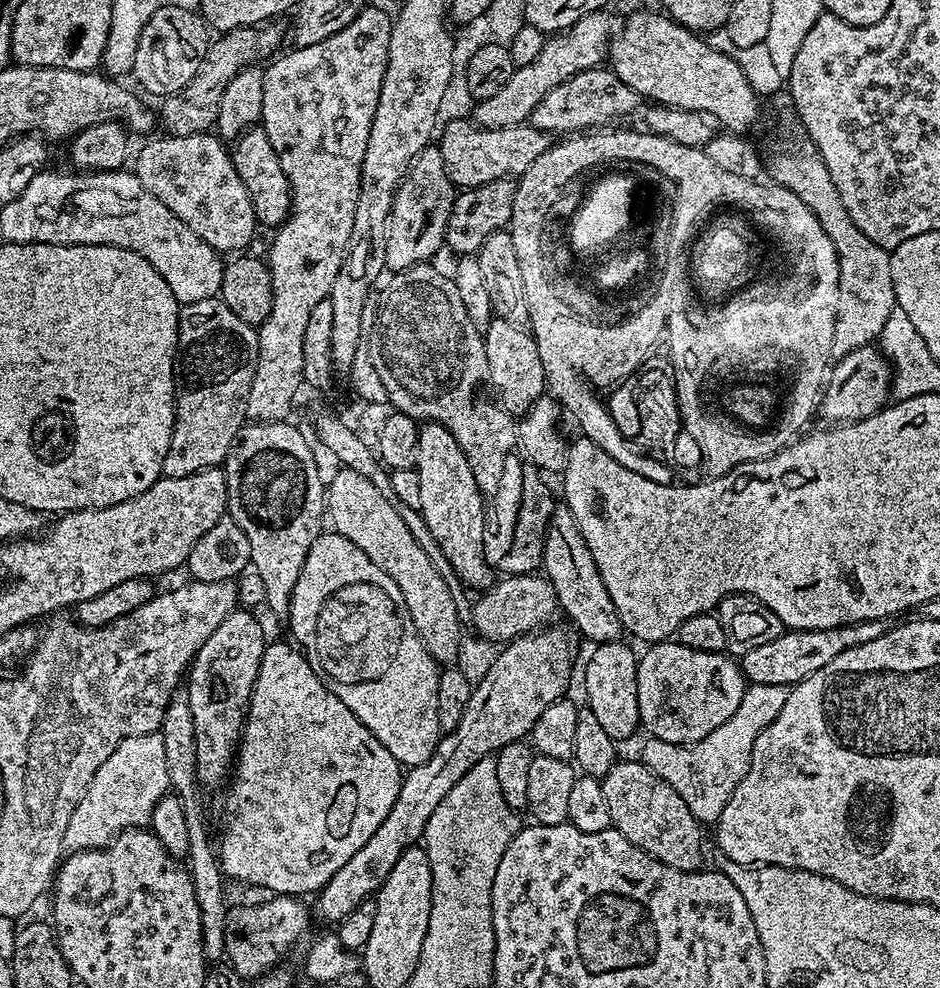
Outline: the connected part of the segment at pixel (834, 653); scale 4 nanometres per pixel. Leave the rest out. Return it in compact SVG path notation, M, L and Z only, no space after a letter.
M867 620L861 624L826 630L786 630L781 636L774 638L774 642L766 642L739 657L738 663L748 684L791 686L810 678L814 670L822 670L822 666L834 662L834 658L838 658L842 650L862 646L862 642L874 642L874 638L881 636L885 630L886 624L882 620Z

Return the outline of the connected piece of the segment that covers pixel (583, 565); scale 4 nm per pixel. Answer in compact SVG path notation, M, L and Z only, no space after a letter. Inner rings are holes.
M566 506L553 507L548 531L544 534L542 572L554 586L559 611L572 619L571 627L585 641L608 644L625 635L626 629L614 606L614 598L610 598L602 582L602 574L598 574L598 566L590 554L590 546L586 546L574 514Z

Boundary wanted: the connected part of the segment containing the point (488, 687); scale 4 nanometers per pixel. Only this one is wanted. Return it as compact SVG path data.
M545 626L528 632L525 636L518 636L515 640L509 640L501 647L504 649L500 648L495 653L490 670L472 689L470 702L466 702L466 714L462 714L462 722L458 722L453 732L441 735L434 754L427 762L413 764L403 773L400 793L398 798L394 798L394 806L390 806L390 814L386 814L382 826L378 826L374 834L370 834L370 842L366 842L366 846L362 846L362 850L358 850L358 854L354 854L354 858L350 858L350 862L346 862L346 866L342 866L342 870L338 870L338 874L334 874L334 878L330 878L330 882L326 882L326 886L320 889L315 897L315 919L317 916L318 919L332 924L331 926L339 925L340 920L350 914L350 910L354 910L364 900L373 899L382 882L386 882L390 870L394 870L394 862L398 862L405 850L413 847L423 837L426 822L430 822L430 814L434 814L434 810L438 810L438 802L442 802L442 798L446 798L446 794L450 794L450 790L454 790L454 786L462 782L462 774L466 774L466 770L470 770L470 766L474 766L474 762L478 762L483 756L492 756L499 752L502 746L515 740L524 740L531 733L534 722L538 722L542 710L565 699L567 692L564 691L572 680L572 671L576 668L576 651L579 650L581 641L571 627L552 627Z

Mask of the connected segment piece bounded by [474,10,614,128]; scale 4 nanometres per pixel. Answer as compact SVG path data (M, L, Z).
M605 10L586 14L586 18L579 20L574 27L548 38L541 54L535 58L534 62L517 67L510 82L506 82L506 86L502 86L502 90L498 90L498 94L481 100L475 105L475 123L481 128L521 127L531 117L538 102L542 102L542 98L546 98L546 94L550 94L550 90L554 90L562 82L574 78L579 72L601 67L609 55L614 35L610 13L611 11Z

